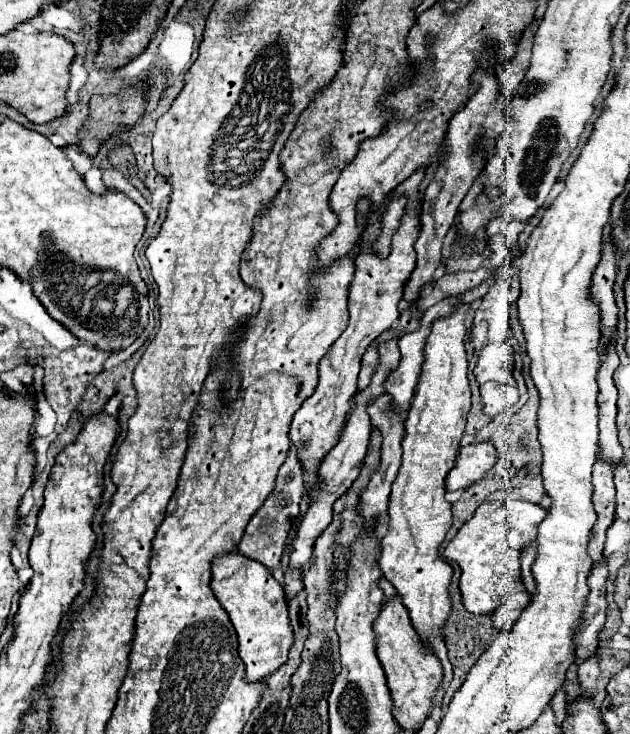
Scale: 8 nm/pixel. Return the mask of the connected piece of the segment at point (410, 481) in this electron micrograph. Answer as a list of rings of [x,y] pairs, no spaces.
[[[458,306],[450,318],[436,320],[426,340],[422,374],[406,418],[402,466],[390,494],[388,532],[382,538],[382,556],[378,560],[384,578],[394,584],[422,640],[430,634],[442,634],[442,626],[452,610],[448,596],[452,568],[438,556],[438,546],[452,526],[452,506],[444,498],[444,480],[454,468],[470,410],[468,360],[464,350],[464,320],[468,310],[470,306]]]

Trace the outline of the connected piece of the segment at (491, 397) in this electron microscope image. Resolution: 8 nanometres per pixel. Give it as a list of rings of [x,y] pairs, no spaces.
[[[486,382],[480,386],[480,396],[482,396],[484,414],[494,418],[502,410],[512,408],[518,402],[518,388],[496,384],[496,382]]]

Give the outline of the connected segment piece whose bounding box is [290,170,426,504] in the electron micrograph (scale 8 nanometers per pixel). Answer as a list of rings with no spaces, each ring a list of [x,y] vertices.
[[[416,170],[412,178],[404,180],[398,188],[396,188],[396,196],[406,196],[408,198],[408,210],[402,218],[402,224],[398,228],[398,232],[392,238],[392,252],[388,258],[378,258],[374,256],[372,242],[376,240],[376,236],[380,234],[378,228],[378,220],[372,220],[376,224],[370,224],[368,232],[364,232],[364,240],[362,240],[362,248],[360,254],[356,256],[356,272],[354,272],[354,280],[350,282],[350,294],[348,294],[348,312],[350,312],[350,320],[348,320],[348,328],[340,334],[340,338],[332,344],[332,348],[328,350],[328,354],[320,360],[318,366],[318,374],[320,374],[320,382],[316,392],[304,400],[304,404],[300,406],[300,410],[294,414],[292,426],[290,426],[290,440],[298,452],[298,460],[302,464],[302,470],[308,474],[306,478],[306,492],[304,498],[310,504],[310,494],[318,488],[320,476],[318,476],[318,468],[324,460],[324,456],[336,446],[342,428],[346,426],[346,416],[350,412],[350,398],[356,394],[358,390],[358,372],[360,372],[360,360],[366,352],[366,348],[388,328],[394,326],[394,322],[398,320],[400,312],[398,312],[398,302],[402,300],[404,294],[404,282],[408,280],[410,272],[416,266],[416,252],[414,252],[414,242],[420,230],[420,218],[416,216],[416,210],[420,206],[420,190],[422,190],[422,182],[426,180],[426,172],[424,170]]]

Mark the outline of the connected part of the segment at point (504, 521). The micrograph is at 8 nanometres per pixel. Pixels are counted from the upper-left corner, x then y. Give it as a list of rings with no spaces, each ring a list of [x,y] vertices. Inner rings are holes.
[[[484,502],[478,506],[476,514],[458,530],[454,540],[446,546],[444,556],[448,560],[454,560],[462,570],[460,594],[462,594],[464,608],[468,612],[492,614],[498,608],[498,604],[502,606],[506,602],[513,605],[513,599],[514,602],[516,600],[517,609],[524,609],[524,606],[528,604],[528,590],[526,590],[522,576],[520,576],[520,552],[536,540],[538,524],[544,518],[546,518],[546,510],[538,504],[532,504],[532,502]]]

